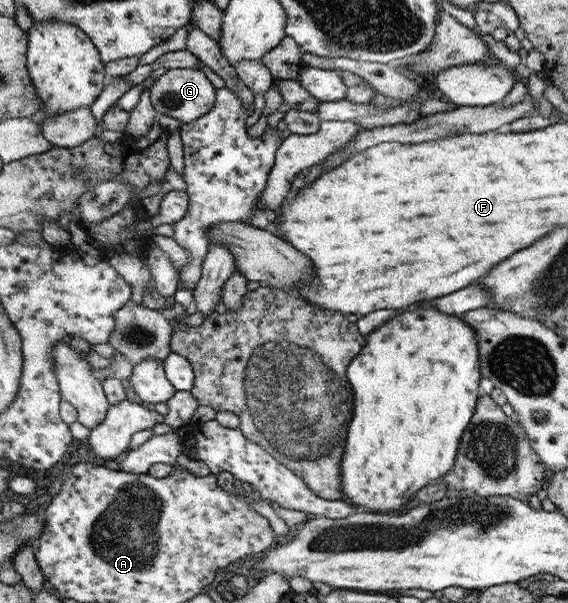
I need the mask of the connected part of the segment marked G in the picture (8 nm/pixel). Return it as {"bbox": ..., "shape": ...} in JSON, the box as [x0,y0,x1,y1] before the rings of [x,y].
{"bbox":[150,68,216,124],"shape":[[[193,68],[168,69],[159,76],[150,87],[151,104],[158,114],[165,114],[177,118],[181,124],[193,122],[200,116],[207,114],[215,102],[216,90],[201,70]]]}

